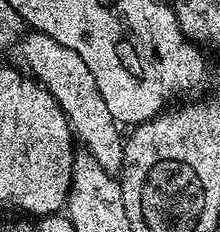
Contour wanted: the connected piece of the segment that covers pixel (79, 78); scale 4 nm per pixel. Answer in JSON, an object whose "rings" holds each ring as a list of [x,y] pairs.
{"rings":[[[28,32],[19,39],[20,58],[25,62],[27,73],[35,78],[40,85],[46,87],[50,96],[62,108],[66,116],[69,128],[73,135],[84,144],[83,149],[106,172],[113,176],[119,175],[120,169],[124,167],[124,138],[120,134],[121,127],[110,116],[110,108],[106,108],[106,100],[102,100],[102,92],[98,92],[98,84],[94,80],[90,68],[82,61],[82,56],[74,52],[74,48],[66,48],[66,44],[58,44],[45,34]]]}

